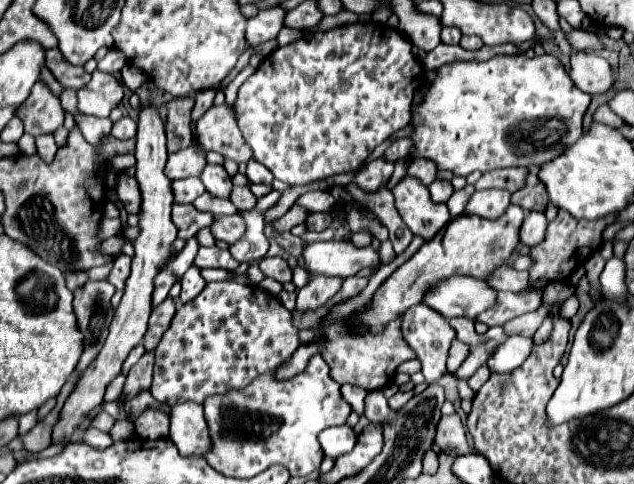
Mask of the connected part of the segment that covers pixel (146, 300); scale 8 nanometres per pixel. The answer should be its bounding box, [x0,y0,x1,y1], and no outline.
[53,105,177,441]

